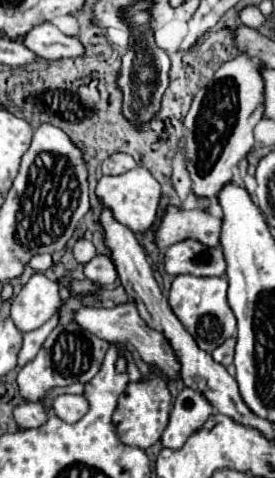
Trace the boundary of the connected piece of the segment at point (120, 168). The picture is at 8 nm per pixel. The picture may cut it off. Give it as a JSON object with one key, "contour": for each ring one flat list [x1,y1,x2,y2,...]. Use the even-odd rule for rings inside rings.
{"contour":[[114,153,102,163,102,173,104,175,122,175,134,167,136,167,136,161,128,153]]}

